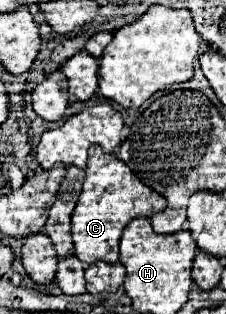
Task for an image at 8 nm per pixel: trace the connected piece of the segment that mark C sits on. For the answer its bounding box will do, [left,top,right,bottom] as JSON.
[71,146,167,264]

